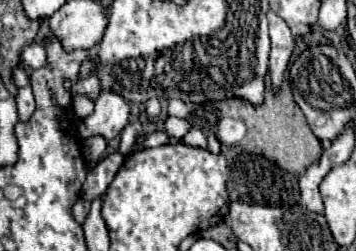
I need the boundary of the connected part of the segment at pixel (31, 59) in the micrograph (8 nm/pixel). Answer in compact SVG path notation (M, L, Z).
M31 43L31 45L27 45L23 49L21 59L23 59L23 63L25 63L27 69L39 69L39 67L47 65L47 51L39 43Z

